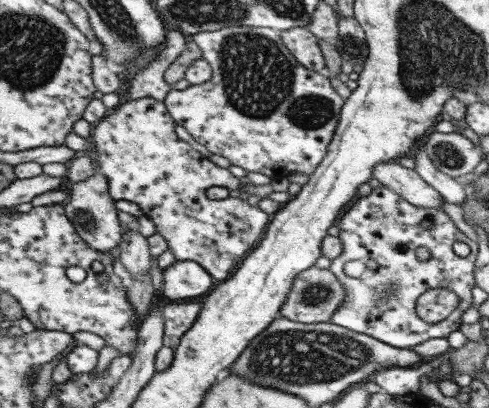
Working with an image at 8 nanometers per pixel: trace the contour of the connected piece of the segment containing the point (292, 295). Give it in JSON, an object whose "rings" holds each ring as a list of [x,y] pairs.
{"rings":[[[309,267],[296,276],[293,291],[288,294],[279,315],[301,324],[329,323],[330,316],[339,306],[341,299],[342,284],[335,278],[335,275],[329,272],[328,268]]]}

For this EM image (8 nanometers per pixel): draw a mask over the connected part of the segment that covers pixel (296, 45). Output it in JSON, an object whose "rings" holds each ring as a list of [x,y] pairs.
{"rings":[[[291,28],[289,31],[282,32],[282,40],[306,69],[315,72],[326,70],[319,40],[308,29]]]}

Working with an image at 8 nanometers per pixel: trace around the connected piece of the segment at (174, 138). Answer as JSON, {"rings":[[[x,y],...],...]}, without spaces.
{"rings":[[[146,97],[127,102],[112,110],[101,124],[94,128],[92,136],[96,144],[96,163],[109,179],[112,197],[116,201],[128,200],[139,204],[157,227],[157,232],[167,240],[169,249],[174,252],[178,261],[194,260],[208,269],[209,274],[218,283],[224,282],[244,263],[241,262],[243,256],[249,256],[251,250],[264,239],[273,216],[257,205],[251,206],[246,201],[245,194],[226,199],[209,198],[207,190],[213,186],[244,192],[245,179],[233,176],[227,168],[213,164],[209,157],[197,152],[189,142],[180,140],[175,132],[177,125],[164,101]]]}

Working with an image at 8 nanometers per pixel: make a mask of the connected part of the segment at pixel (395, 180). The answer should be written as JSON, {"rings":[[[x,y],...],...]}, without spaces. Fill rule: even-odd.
{"rings":[[[385,161],[372,168],[372,177],[413,206],[442,211],[440,206],[443,198],[413,169],[405,168],[398,162]]]}

